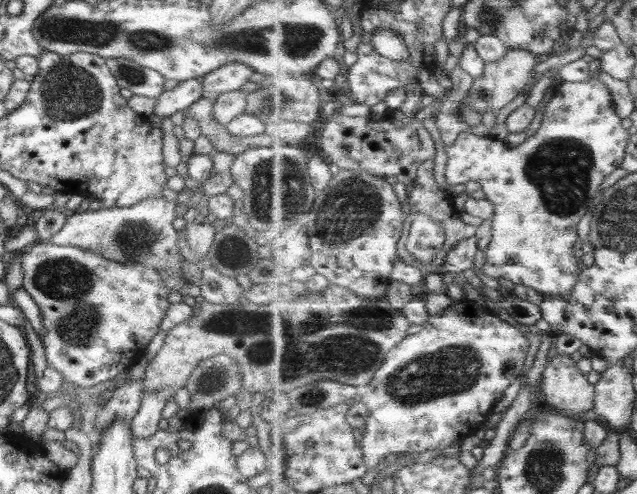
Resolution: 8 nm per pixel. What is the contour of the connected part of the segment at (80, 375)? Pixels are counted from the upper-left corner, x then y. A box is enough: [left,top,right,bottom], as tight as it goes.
[21,242,169,389]

